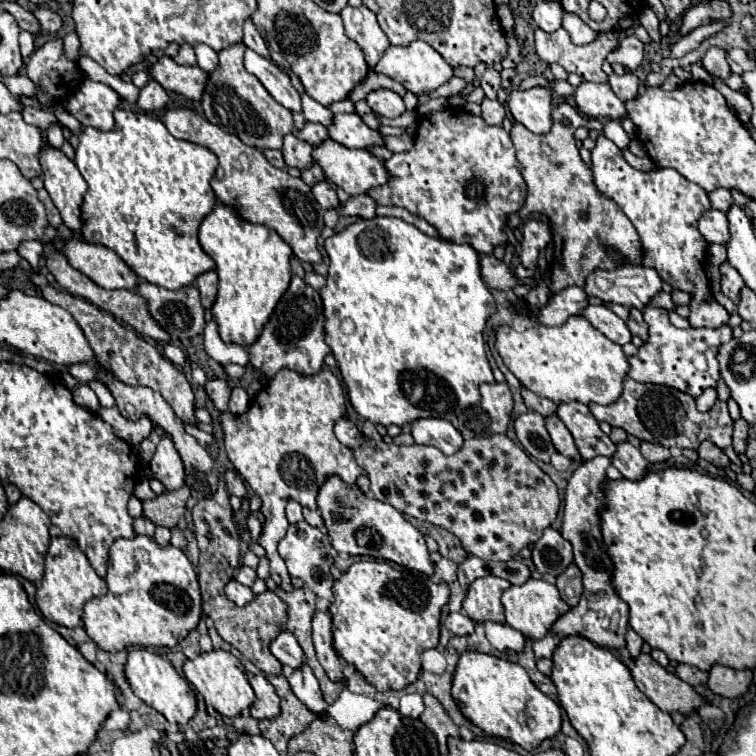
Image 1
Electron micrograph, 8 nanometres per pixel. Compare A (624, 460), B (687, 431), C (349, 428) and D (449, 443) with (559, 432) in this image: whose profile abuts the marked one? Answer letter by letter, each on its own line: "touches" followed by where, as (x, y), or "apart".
A: apart
B: apart
C: apart
D: apart

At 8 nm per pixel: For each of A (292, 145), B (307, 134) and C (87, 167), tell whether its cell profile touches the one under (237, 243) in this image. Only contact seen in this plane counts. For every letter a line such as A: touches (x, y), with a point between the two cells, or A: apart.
A: apart
B: apart
C: touches (198, 237)

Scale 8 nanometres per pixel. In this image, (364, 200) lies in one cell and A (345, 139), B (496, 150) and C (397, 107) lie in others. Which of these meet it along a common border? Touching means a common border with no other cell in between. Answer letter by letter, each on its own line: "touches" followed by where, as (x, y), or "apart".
A: apart
B: touches (372, 198)
C: apart

